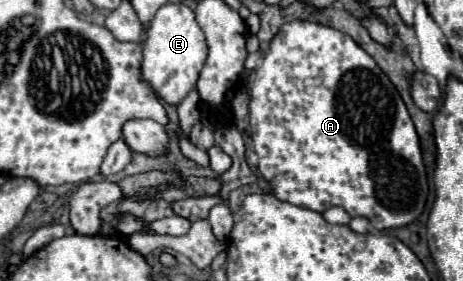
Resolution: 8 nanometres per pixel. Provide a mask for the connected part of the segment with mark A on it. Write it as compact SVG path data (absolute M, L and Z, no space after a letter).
M289 22L283 24L279 34L271 40L269 50L265 54L263 64L255 70L255 80L251 86L251 104L249 104L249 130L251 130L251 140L253 148L259 156L259 172L261 176L269 182L271 192L275 198L309 208L313 212L325 212L331 206L341 206L349 216L361 216L371 222L373 228L385 230L385 228L399 228L409 222L413 222L425 208L427 200L427 174L421 158L421 148L419 148L419 136L415 132L415 126L409 118L409 112L395 90L395 86L385 78L381 68L375 64L375 60L347 34L317 24L317 22Z

